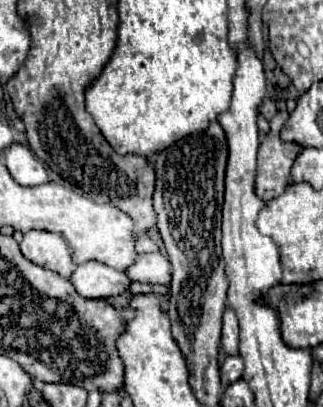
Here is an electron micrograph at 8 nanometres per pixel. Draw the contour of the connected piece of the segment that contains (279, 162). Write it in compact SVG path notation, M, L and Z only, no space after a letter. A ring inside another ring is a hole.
M278 113L270 121L270 133L264 137L258 149L256 169L256 195L264 199L264 189L284 189L290 183L290 169L300 153L300 145L282 143L280 127L288 119L288 113Z

